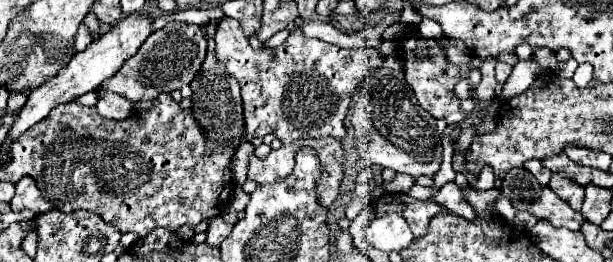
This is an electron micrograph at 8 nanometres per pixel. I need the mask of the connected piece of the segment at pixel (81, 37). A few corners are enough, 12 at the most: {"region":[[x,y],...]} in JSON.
{"region":[[82,24],[76,32],[76,50],[84,50],[92,40],[90,28]]}

